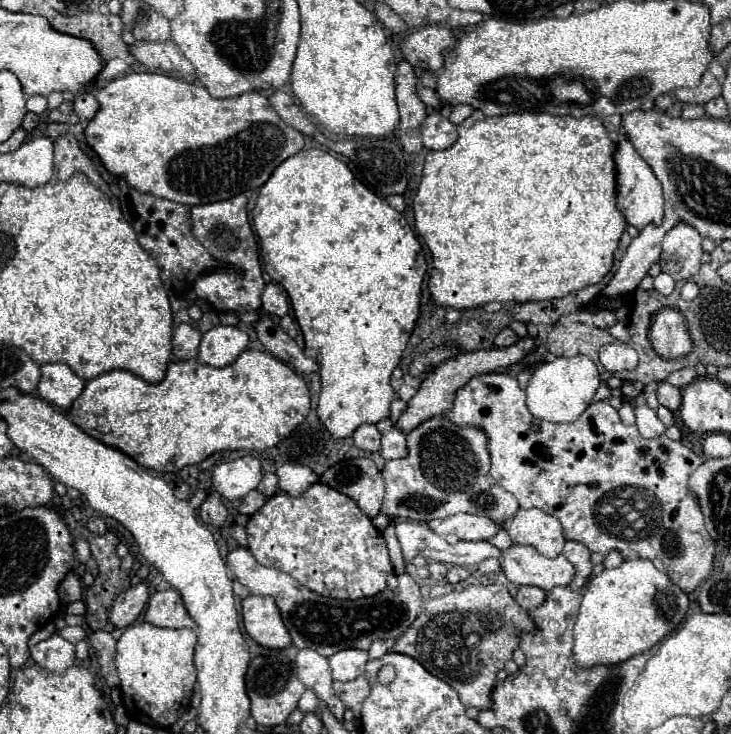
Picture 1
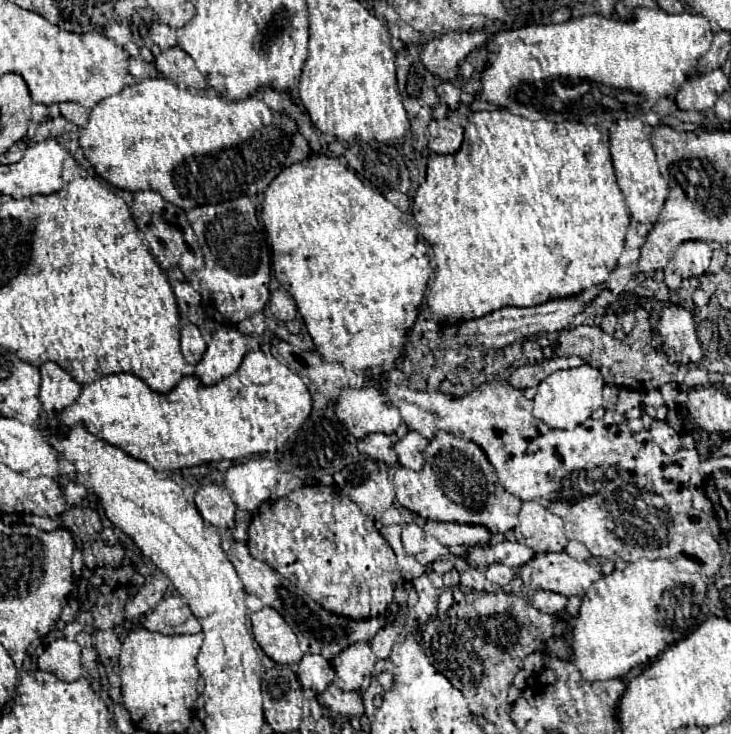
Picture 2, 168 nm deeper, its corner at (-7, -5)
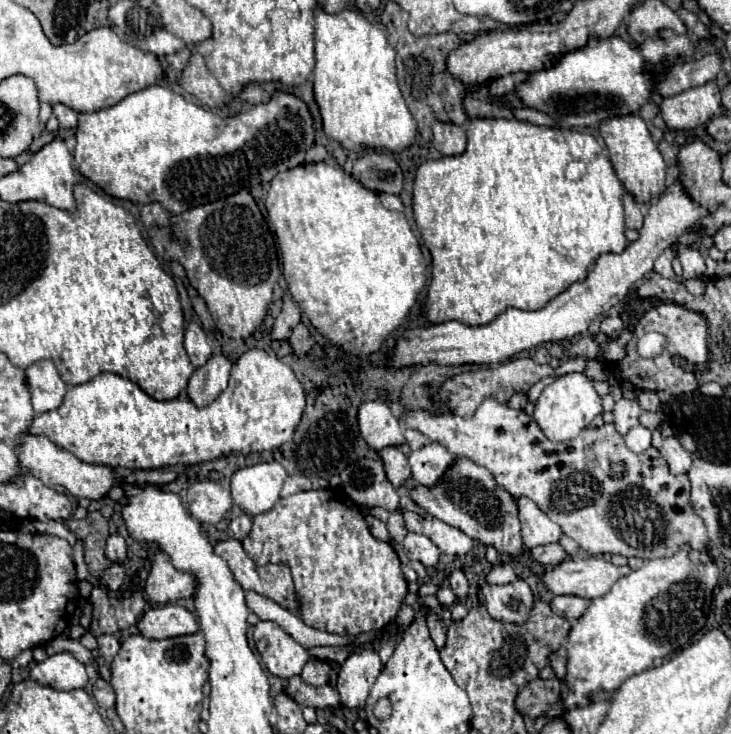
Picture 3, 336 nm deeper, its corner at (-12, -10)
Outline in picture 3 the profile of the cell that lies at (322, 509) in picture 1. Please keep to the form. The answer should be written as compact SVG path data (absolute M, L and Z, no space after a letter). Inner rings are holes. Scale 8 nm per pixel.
M340 488L296 492L288 498L280 498L270 512L252 518L252 530L242 540L242 546L260 566L270 562L286 562L290 566L294 588L300 596L300 618L308 626L324 632L358 636L380 630L396 620L396 612L408 592L408 584L402 576L400 560L394 548L370 534L360 506L352 504Z

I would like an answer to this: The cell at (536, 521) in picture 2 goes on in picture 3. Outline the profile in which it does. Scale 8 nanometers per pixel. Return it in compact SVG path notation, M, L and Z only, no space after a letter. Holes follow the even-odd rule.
M526 496L516 498L518 506L518 518L522 524L522 538L526 548L536 548L542 544L552 544L558 542L562 536L562 528L554 524L532 500Z

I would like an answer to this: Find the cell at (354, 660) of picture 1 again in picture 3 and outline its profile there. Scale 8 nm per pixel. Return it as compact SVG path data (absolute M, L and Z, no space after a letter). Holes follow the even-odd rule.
M356 648L338 672L338 694L346 708L362 708L368 692L382 670L380 656L374 648Z

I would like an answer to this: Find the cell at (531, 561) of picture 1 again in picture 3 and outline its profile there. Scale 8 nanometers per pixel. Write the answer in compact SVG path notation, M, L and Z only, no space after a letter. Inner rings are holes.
M588 556L570 558L556 568L546 568L540 580L544 580L554 594L572 594L594 600L604 596L612 584L628 572L630 566L614 566L604 558Z

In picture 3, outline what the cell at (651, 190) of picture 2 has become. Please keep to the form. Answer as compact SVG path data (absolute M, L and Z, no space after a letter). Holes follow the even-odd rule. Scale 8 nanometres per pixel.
M638 114L612 116L612 120L604 120L604 124L598 126L598 132L604 138L610 162L616 170L616 176L620 178L622 186L636 198L636 202L648 204L650 200L660 196L662 190L666 188L666 182L664 182L666 180L666 164L658 152L658 146L650 138L646 122L640 120Z

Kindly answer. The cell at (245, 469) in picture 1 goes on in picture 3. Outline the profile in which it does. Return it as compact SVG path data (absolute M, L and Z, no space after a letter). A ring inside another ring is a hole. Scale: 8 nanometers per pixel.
M278 462L254 464L232 476L232 500L248 516L268 512L280 498L286 470Z

